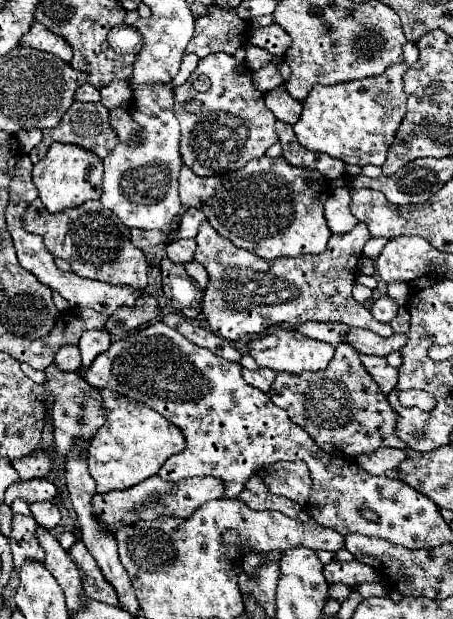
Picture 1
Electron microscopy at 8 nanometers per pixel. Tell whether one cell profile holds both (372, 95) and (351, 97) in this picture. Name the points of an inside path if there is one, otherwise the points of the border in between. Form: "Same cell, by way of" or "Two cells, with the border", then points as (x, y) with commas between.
Same cell, by way of (362, 100)

